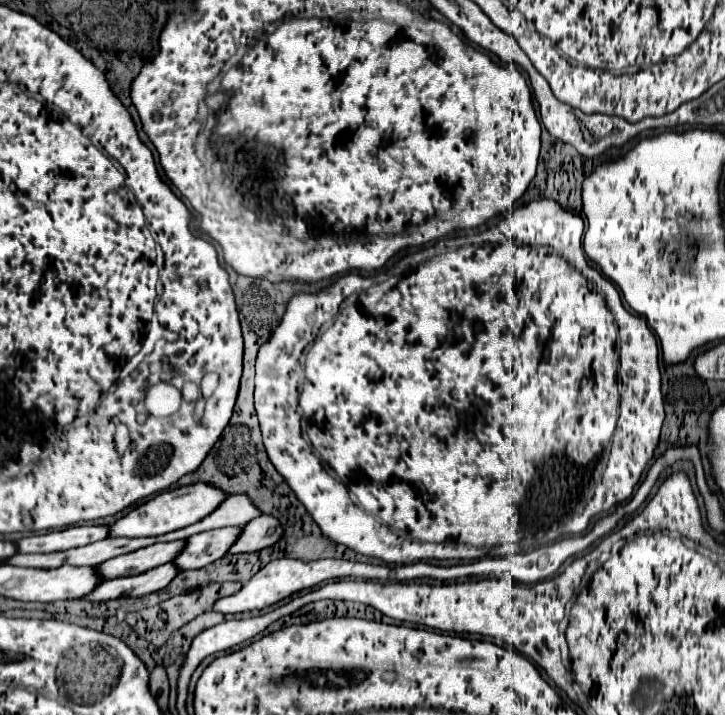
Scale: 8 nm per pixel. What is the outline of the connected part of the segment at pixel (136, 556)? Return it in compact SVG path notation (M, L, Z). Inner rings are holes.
M175 540L167 544L153 544L129 554L121 554L117 558L111 558L97 566L97 572L103 578L121 578L121 576L133 576L143 574L155 566L173 562L179 556L179 550L183 550L185 540Z

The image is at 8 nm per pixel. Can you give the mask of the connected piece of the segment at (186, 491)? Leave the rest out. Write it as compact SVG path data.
M195 482L189 486L175 488L175 490L165 490L165 492L157 494L155 498L135 506L129 514L119 518L109 530L111 530L111 536L127 536L127 538L161 536L161 534L191 526L193 522L199 522L201 518L211 514L225 498L227 498L225 490L211 486L211 484L203 484L203 482Z

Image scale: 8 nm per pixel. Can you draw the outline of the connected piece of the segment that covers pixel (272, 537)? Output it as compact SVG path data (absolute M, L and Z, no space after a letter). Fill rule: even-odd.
M261 514L259 518L245 524L243 534L237 538L235 546L231 546L229 554L243 554L243 552L259 552L267 546L273 546L281 540L283 526L275 516Z

